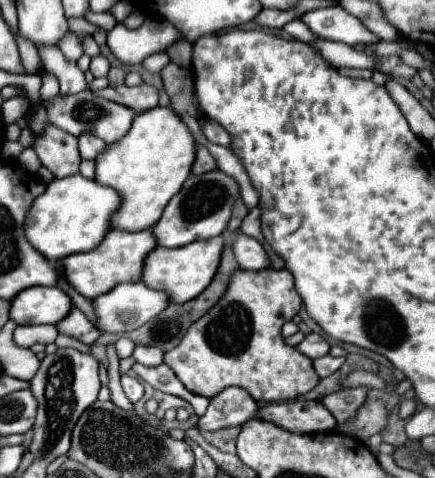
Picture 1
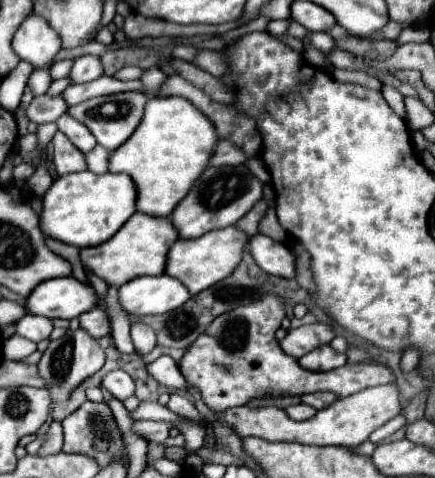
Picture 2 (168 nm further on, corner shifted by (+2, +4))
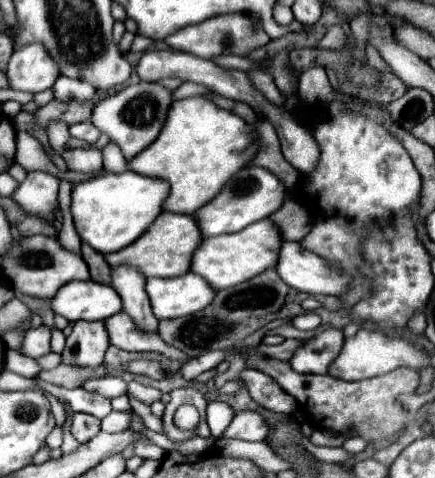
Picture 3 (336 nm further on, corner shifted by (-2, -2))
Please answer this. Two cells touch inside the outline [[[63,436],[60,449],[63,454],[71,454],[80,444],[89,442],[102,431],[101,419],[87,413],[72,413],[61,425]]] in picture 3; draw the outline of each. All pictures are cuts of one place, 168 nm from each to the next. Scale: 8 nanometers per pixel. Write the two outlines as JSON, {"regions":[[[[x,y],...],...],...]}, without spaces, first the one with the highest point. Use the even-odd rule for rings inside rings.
{"regions":[[[[72,413],[71,432],[79,444],[89,442],[102,431],[101,419],[87,413]]],[[[69,417],[66,419],[66,421],[64,421],[64,424],[61,425],[63,436],[60,449],[62,450],[63,454],[71,454],[71,452],[74,452],[80,446],[77,439],[74,438],[71,432],[71,426],[73,425],[72,421],[73,419]]]]}

